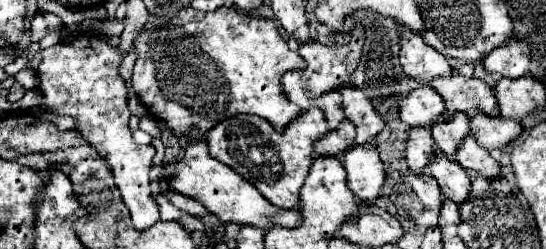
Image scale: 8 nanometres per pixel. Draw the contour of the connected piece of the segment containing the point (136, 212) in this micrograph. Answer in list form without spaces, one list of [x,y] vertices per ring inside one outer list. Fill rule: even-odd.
[[[77,35],[73,41],[61,41],[41,51],[41,63],[37,67],[37,91],[41,95],[39,109],[71,115],[77,121],[77,131],[97,149],[97,153],[109,163],[115,185],[123,195],[123,203],[131,213],[133,227],[143,231],[159,221],[157,201],[151,197],[149,169],[155,155],[153,145],[137,145],[129,131],[127,87],[119,75],[119,65],[125,59],[119,47],[109,45],[97,35]]]

